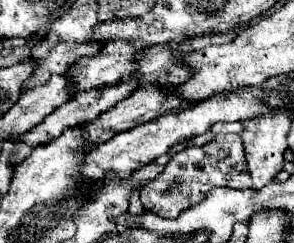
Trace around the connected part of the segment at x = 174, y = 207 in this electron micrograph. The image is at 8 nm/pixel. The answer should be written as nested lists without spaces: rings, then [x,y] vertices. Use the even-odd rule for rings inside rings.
[[[227,134],[223,138],[218,135],[215,139],[202,147],[191,146],[172,156],[167,162],[165,170],[151,182],[147,182],[141,190],[141,204],[145,210],[151,210],[163,218],[177,218],[179,212],[195,206],[201,202],[213,188],[225,186],[225,188],[237,188],[237,190],[249,190],[251,178],[245,164],[245,152],[243,144],[237,134]]]

